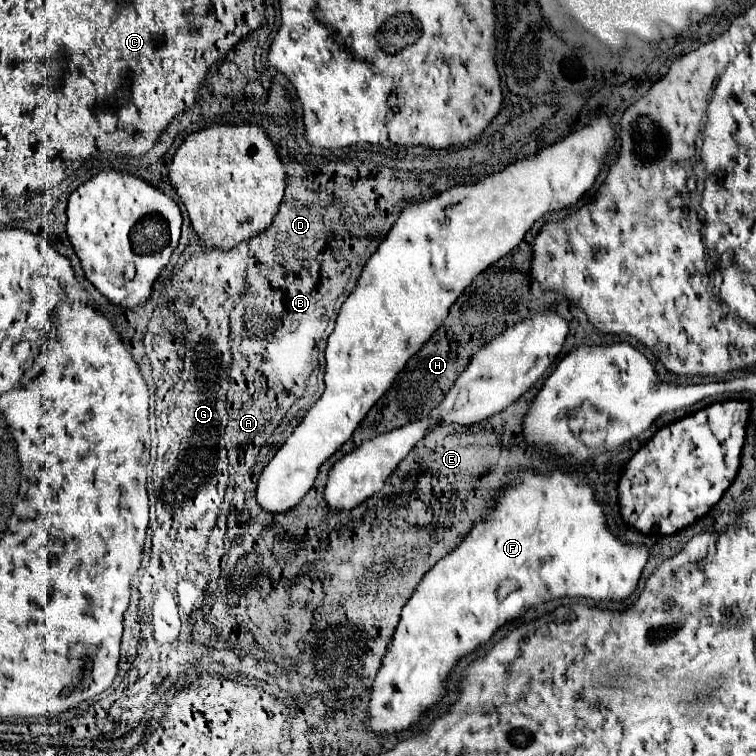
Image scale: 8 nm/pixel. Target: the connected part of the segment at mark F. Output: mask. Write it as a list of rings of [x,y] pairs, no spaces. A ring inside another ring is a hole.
[[[559,470],[549,476],[521,472],[513,480],[513,486],[501,494],[499,504],[493,508],[489,518],[475,524],[471,534],[423,576],[413,596],[403,606],[397,630],[387,646],[387,654],[371,688],[365,730],[375,736],[383,736],[405,732],[419,724],[421,718],[447,696],[447,682],[455,664],[479,646],[487,644],[501,626],[523,616],[533,606],[563,596],[591,598],[595,602],[627,600],[637,590],[647,558],[647,548],[623,544],[609,532],[603,508],[597,504],[595,492],[581,474],[563,474]],[[505,578],[519,580],[523,608],[505,608],[505,602],[497,600],[495,590]]]

